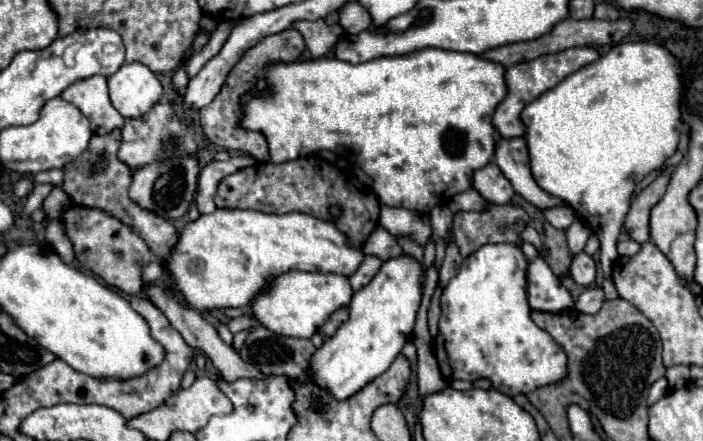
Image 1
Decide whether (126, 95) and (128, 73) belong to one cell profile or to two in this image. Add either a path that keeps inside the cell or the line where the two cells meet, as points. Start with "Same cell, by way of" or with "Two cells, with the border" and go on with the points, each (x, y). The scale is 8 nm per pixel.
Same cell, by way of (137, 84)

